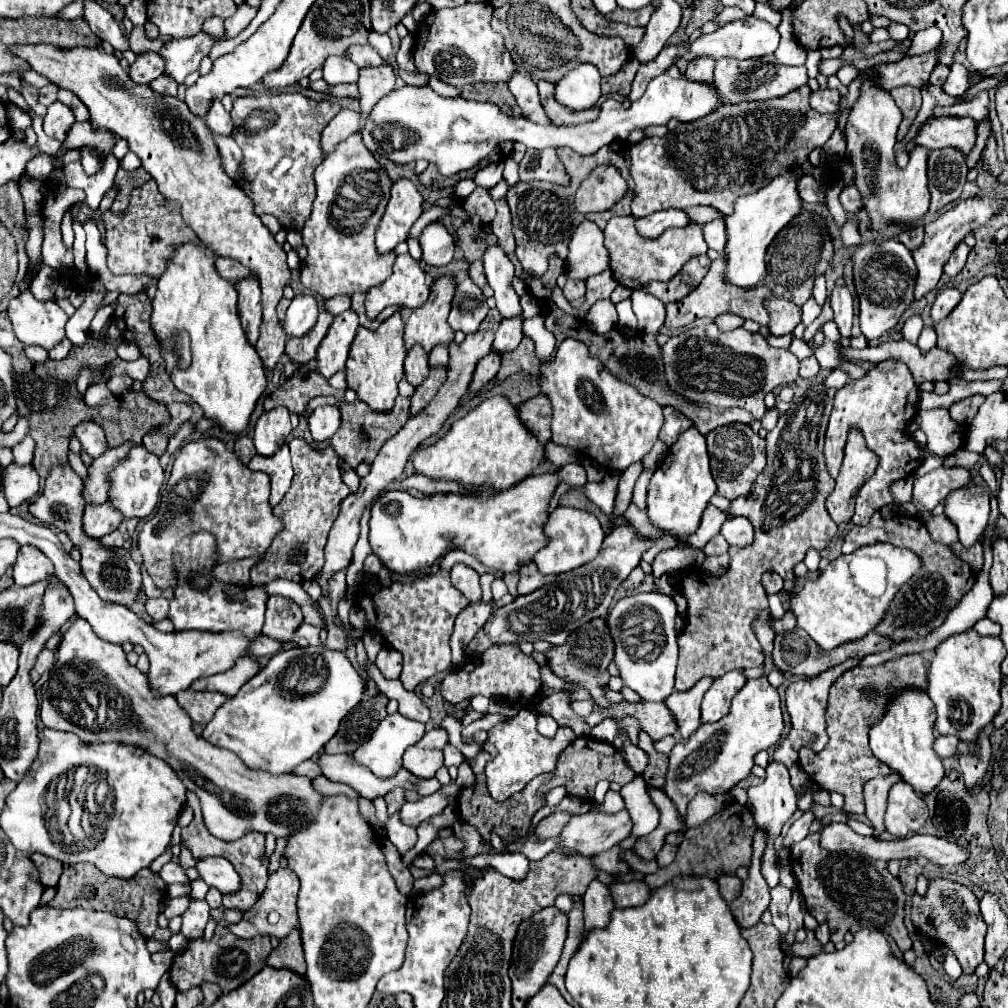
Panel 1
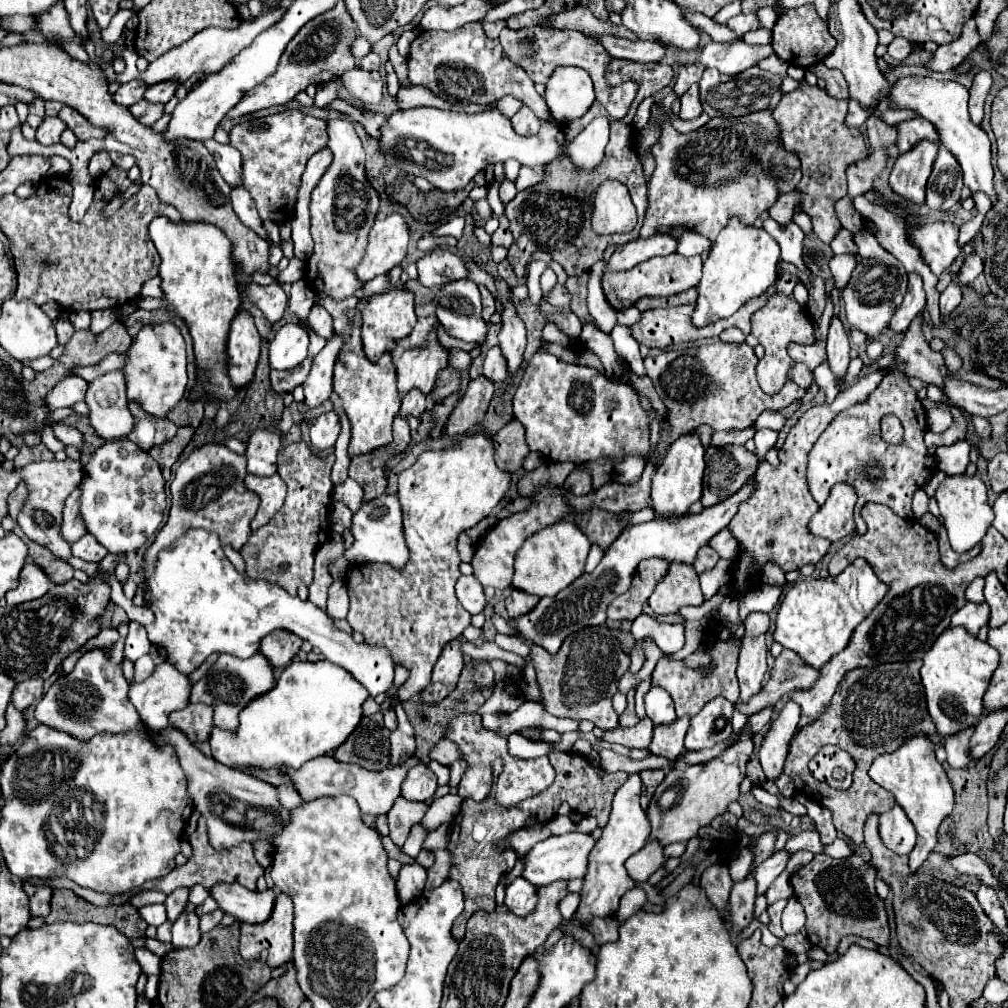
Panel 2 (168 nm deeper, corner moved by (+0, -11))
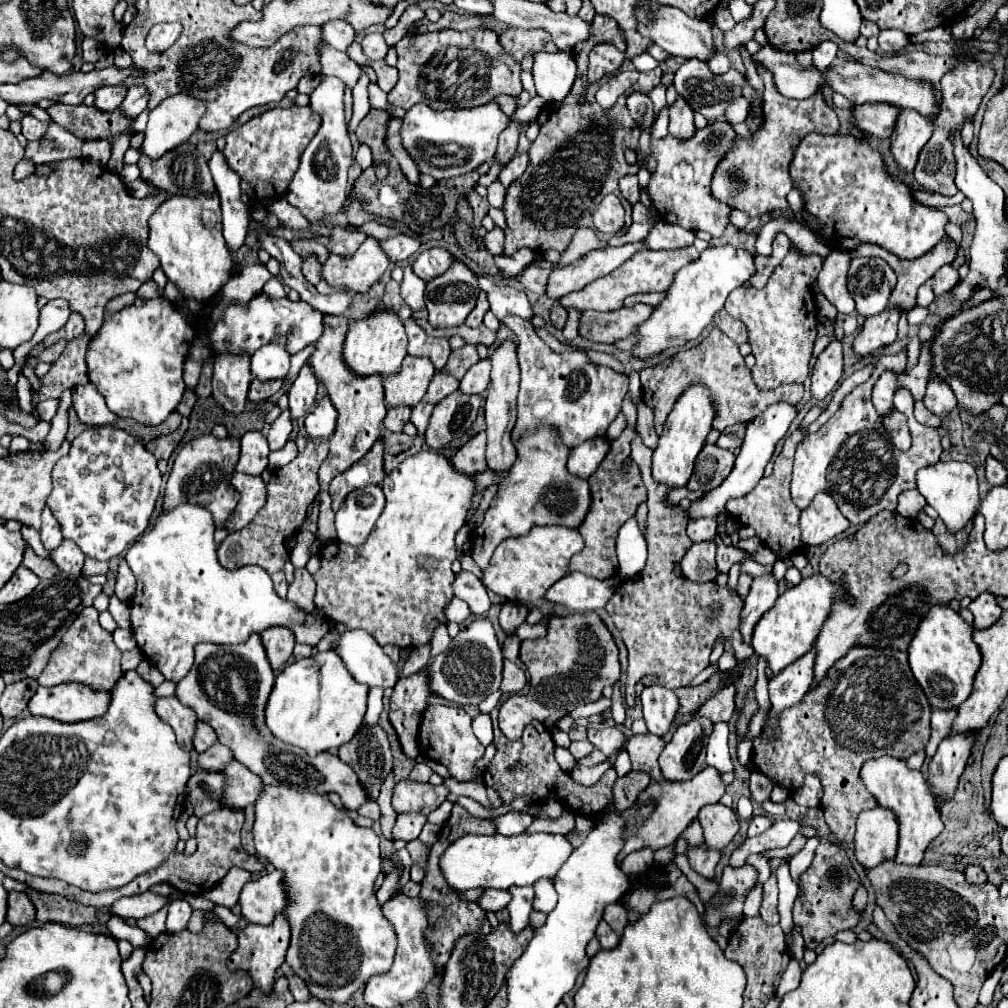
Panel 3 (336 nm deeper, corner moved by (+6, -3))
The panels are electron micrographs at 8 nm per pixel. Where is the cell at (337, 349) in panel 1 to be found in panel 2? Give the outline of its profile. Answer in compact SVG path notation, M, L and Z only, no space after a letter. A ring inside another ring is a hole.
M333 337L331 341L327 341L321 353L313 359L309 377L303 383L303 391L305 391L303 403L307 407L319 407L333 393L331 375L333 375L335 355L339 355L339 347L343 347L343 337Z

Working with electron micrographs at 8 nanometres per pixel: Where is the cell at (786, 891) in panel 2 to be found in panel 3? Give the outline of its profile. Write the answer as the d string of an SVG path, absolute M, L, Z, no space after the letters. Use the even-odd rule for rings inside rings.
M757 883L757 885L751 889L751 893L747 895L747 899L745 899L743 915L745 915L745 917L755 917L755 915L759 915L761 899L763 899L763 885Z

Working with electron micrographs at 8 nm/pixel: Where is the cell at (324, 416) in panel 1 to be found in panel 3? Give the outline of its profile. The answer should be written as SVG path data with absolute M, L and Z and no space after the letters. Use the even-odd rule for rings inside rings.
M323 397L305 417L305 431L311 439L329 439L337 425L337 411L333 403Z

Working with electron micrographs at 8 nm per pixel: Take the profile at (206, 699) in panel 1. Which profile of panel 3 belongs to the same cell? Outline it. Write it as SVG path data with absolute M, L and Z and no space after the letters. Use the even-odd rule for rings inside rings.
M159 697L155 703L157 715L171 725L171 729L177 735L177 743L191 751L193 749L193 731L197 729L197 715L193 715L193 709L183 705L177 697Z

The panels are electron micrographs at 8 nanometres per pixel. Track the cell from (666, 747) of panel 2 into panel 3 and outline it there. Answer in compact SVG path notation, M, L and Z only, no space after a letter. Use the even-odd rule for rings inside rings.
M645 733L645 735L633 735L627 741L627 753L631 757L633 769L635 771L645 771L651 775L651 779L661 781L661 767L657 767L657 759L661 755L665 747L665 739L657 737L653 733Z

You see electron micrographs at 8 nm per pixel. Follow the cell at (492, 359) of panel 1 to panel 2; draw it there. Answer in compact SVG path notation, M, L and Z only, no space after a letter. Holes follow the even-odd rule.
M477 377L469 381L463 397L457 401L453 407L447 425L445 425L445 435L463 435L469 433L473 427L481 425L485 411L489 407L489 401L493 397L495 385L487 383L487 379Z

